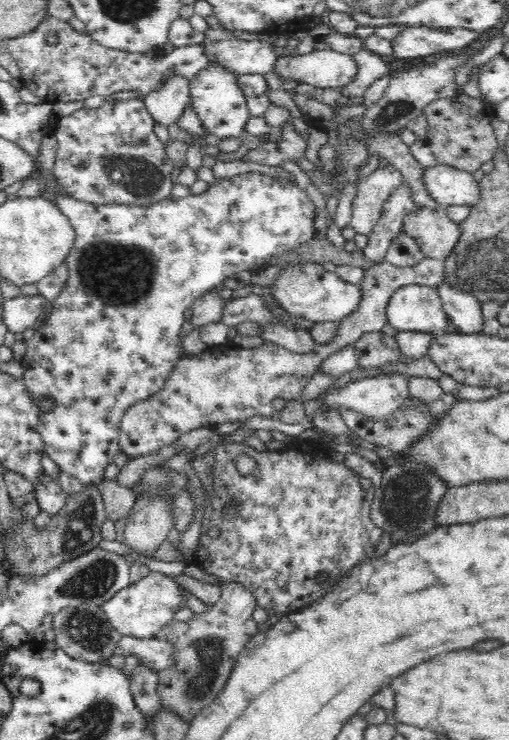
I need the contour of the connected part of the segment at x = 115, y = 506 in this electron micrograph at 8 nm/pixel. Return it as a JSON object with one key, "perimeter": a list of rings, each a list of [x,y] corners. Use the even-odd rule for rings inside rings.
{"perimeter":[[[104,478],[99,484],[103,498],[104,514],[108,520],[119,521],[133,510],[136,493],[117,480]]]}

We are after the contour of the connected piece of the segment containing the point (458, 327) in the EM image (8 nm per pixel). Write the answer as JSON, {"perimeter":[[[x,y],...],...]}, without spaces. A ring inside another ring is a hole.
{"perimeter":[[[444,278],[436,288],[452,330],[462,334],[480,333],[482,331],[485,318],[481,303],[476,297],[467,292],[461,292],[456,286],[449,284],[447,278]]]}

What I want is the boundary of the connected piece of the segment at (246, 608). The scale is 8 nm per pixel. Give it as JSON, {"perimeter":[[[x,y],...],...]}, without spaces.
{"perimeter":[[[226,582],[220,584],[221,597],[203,613],[194,613],[187,622],[168,621],[159,631],[153,634],[154,639],[171,642],[174,652],[172,666],[167,669],[156,671],[157,673],[157,693],[160,695],[163,708],[171,710],[183,720],[192,720],[193,716],[205,706],[208,706],[223,689],[225,682],[228,682],[229,674],[236,663],[240,652],[244,650],[244,645],[258,634],[258,623],[252,619],[252,613],[257,606],[256,597],[246,590],[244,586]]]}

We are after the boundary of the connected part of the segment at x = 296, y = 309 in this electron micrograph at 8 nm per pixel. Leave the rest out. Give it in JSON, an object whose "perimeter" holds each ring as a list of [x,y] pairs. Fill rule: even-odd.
{"perimeter":[[[304,262],[304,264],[289,264],[270,286],[272,296],[278,300],[281,308],[291,316],[299,316],[312,322],[340,322],[349,317],[360,304],[362,291],[360,285],[350,284],[342,280],[335,271],[326,271],[322,264]]]}

